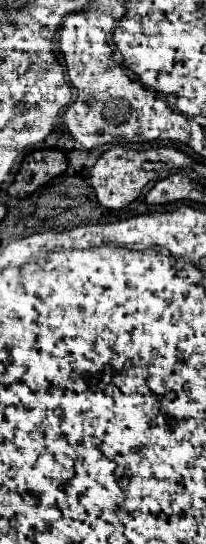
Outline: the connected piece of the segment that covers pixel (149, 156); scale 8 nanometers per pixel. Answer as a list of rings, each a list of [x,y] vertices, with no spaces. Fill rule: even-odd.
[[[110,145],[110,149],[104,151],[102,157],[96,161],[96,165],[92,167],[92,177],[90,177],[100,205],[104,205],[108,209],[122,209],[128,203],[132,203],[140,195],[140,191],[146,187],[146,183],[150,183],[158,177],[156,171],[142,169],[144,161],[164,161],[168,169],[186,167],[186,153],[178,151],[178,149],[170,149],[170,147],[152,147],[146,151],[134,151],[124,145]]]

